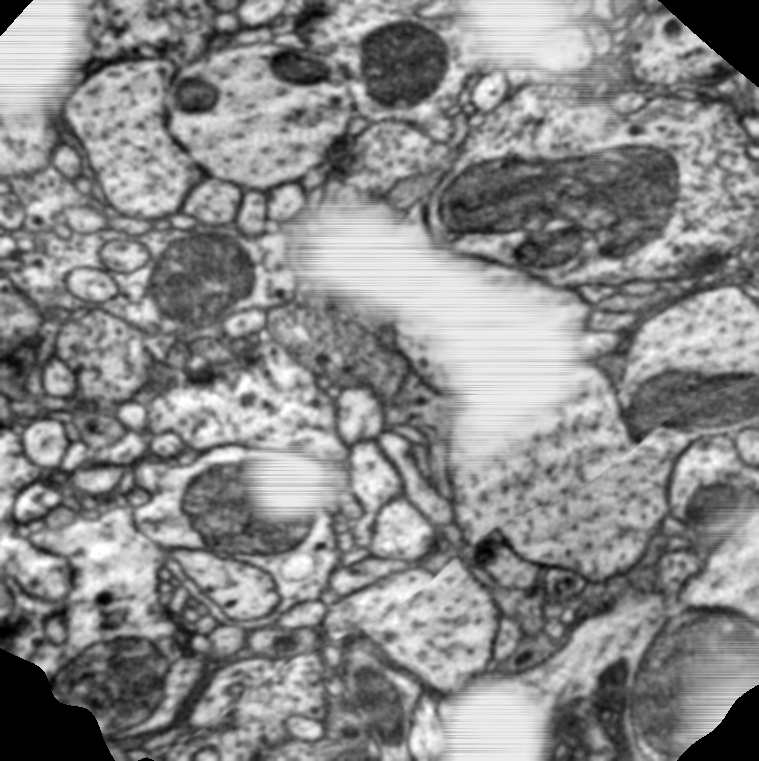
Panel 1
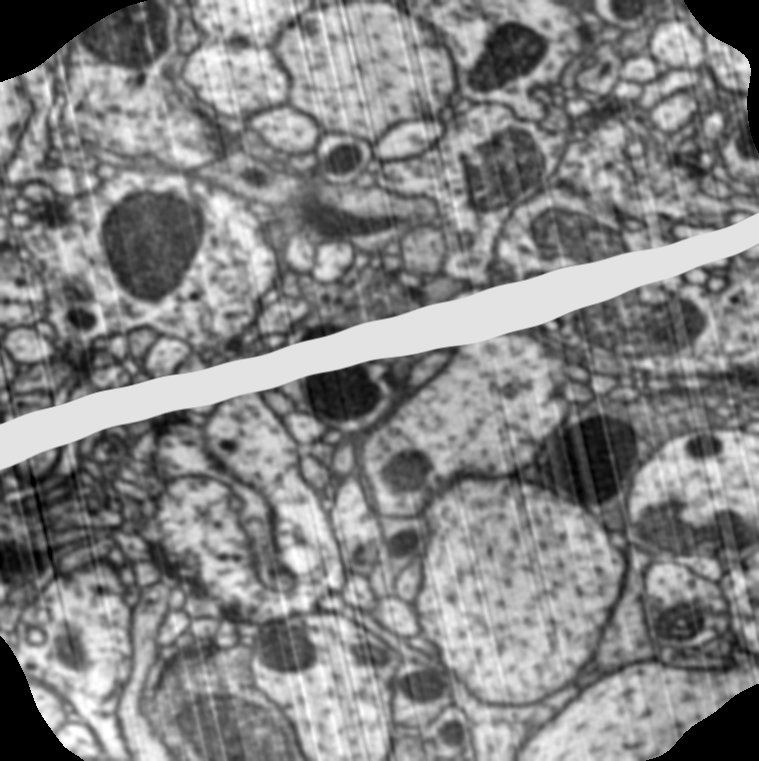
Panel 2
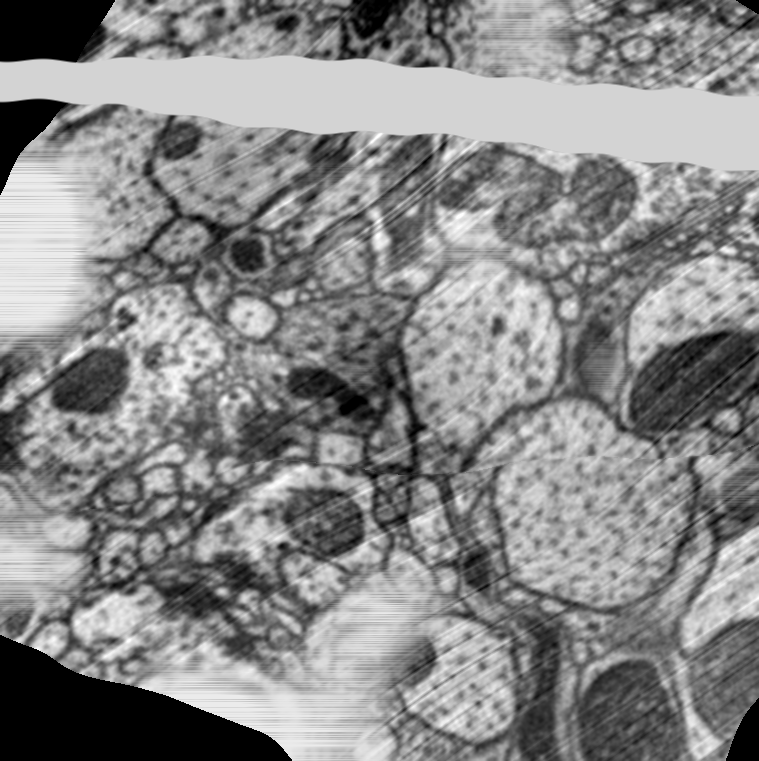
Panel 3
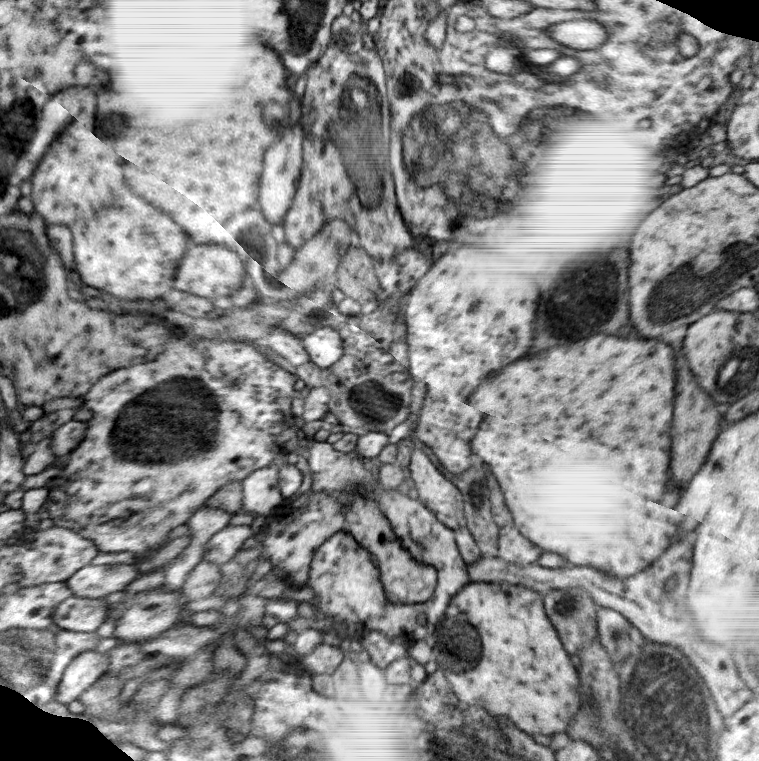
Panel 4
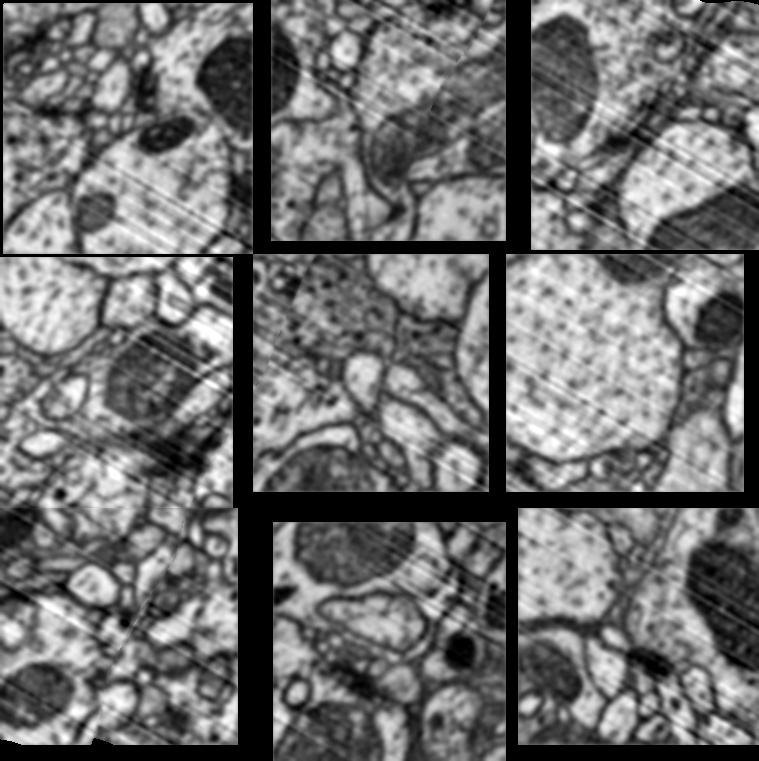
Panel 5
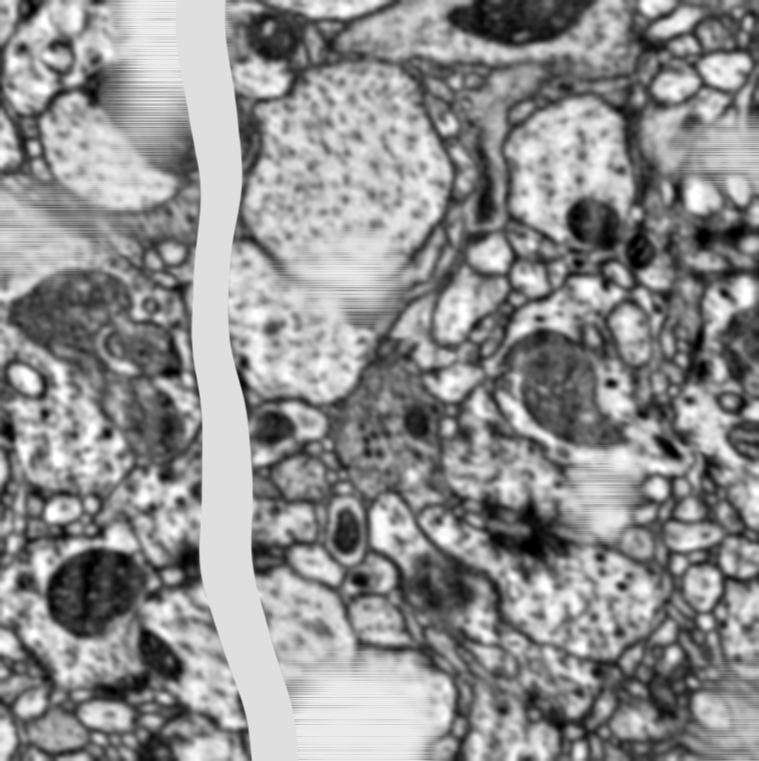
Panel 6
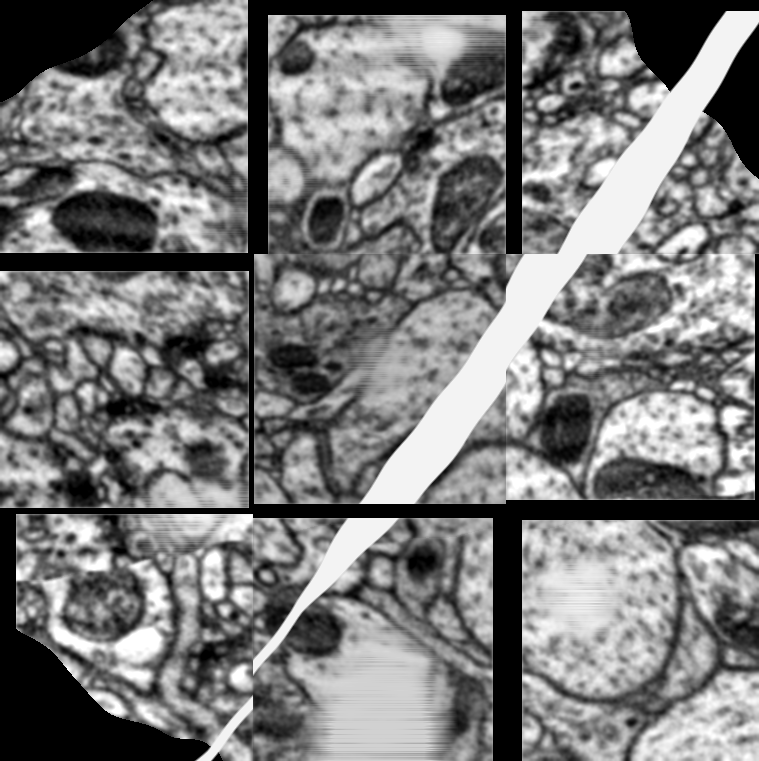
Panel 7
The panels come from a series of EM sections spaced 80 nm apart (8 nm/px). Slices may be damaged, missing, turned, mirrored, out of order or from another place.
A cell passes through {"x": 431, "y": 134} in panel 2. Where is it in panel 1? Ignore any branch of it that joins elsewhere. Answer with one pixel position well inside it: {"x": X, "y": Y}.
{"x": 283, "y": 203}

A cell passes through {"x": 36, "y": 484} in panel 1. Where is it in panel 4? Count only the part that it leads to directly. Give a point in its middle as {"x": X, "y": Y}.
{"x": 74, "y": 614}

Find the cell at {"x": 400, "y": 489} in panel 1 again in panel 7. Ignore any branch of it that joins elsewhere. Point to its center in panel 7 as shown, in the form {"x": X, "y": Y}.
{"x": 301, "y": 479}

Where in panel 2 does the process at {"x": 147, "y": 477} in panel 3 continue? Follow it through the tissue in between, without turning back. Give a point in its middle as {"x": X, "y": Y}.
{"x": 161, "y": 361}

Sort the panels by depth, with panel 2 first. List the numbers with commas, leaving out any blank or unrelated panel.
2, 4, 7, 3, 6, 5, 1

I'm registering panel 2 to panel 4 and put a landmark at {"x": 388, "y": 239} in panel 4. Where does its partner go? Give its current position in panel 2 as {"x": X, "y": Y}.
{"x": 471, "y": 240}

